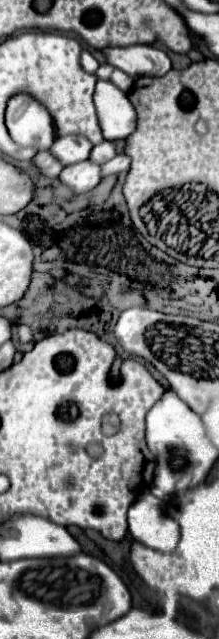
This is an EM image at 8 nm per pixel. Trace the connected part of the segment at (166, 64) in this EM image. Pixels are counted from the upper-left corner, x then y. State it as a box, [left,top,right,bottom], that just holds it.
[101,46,171,78]

